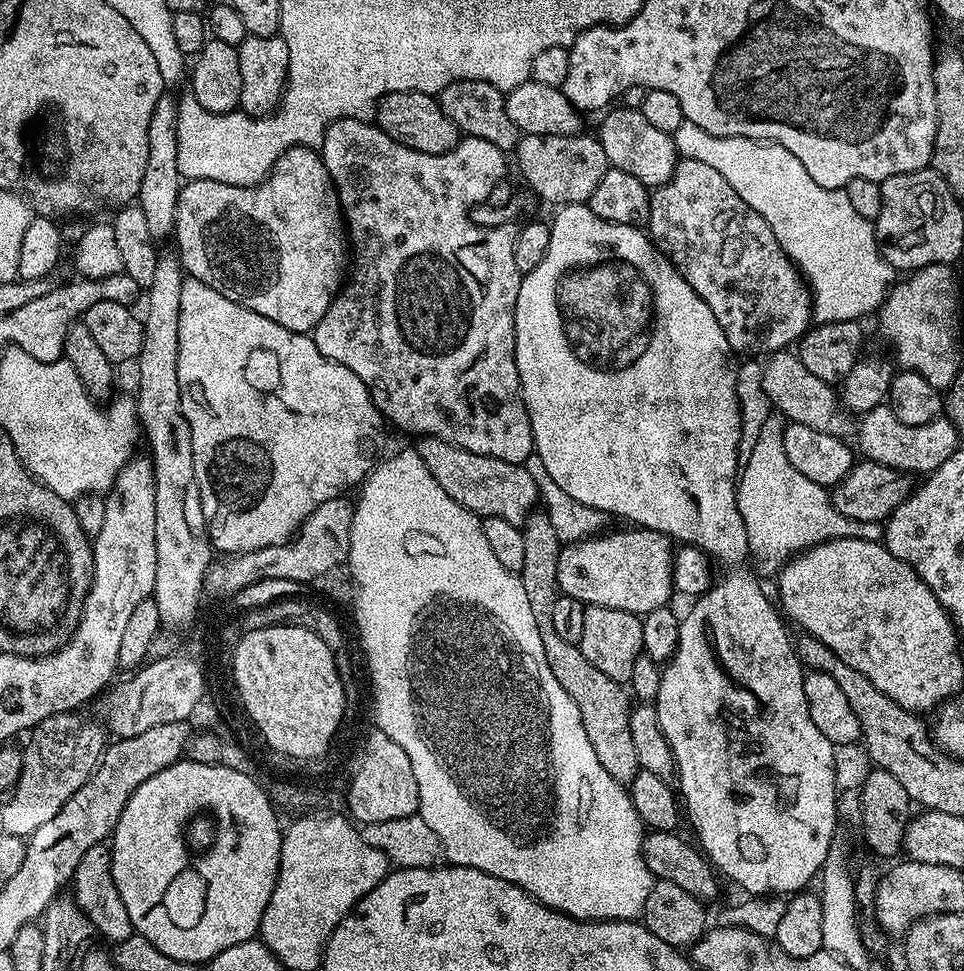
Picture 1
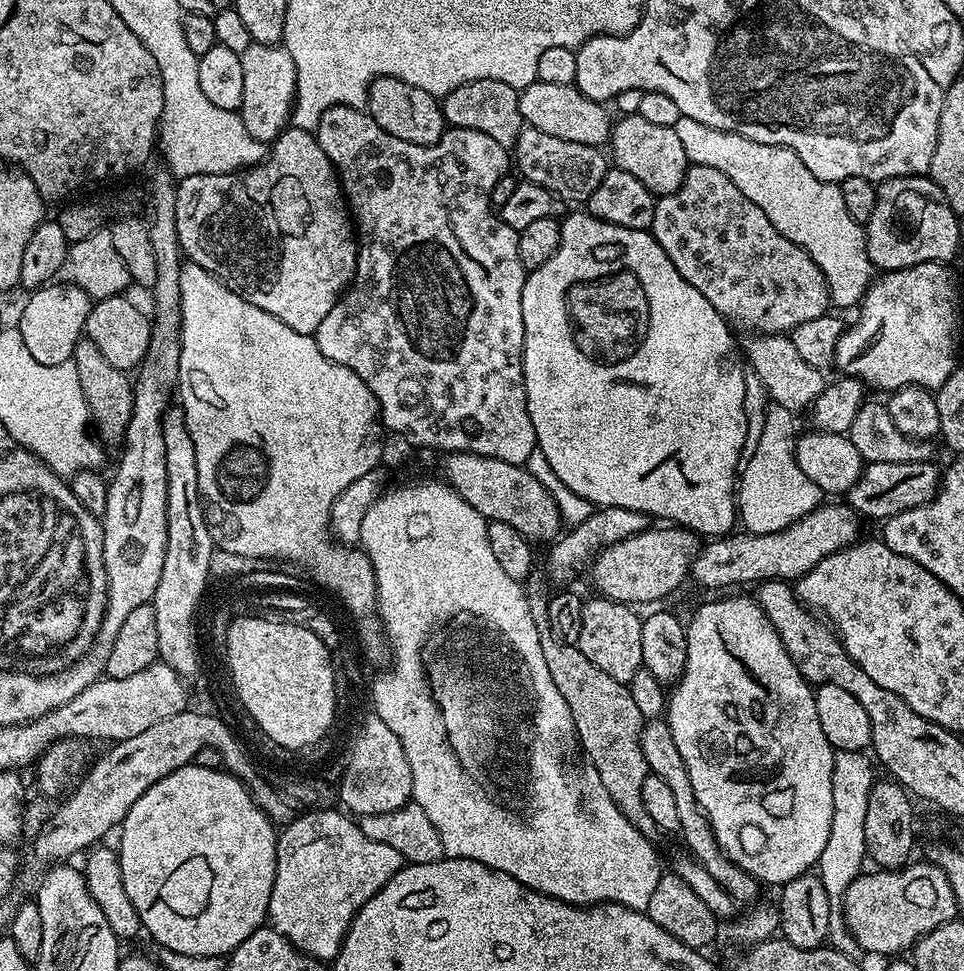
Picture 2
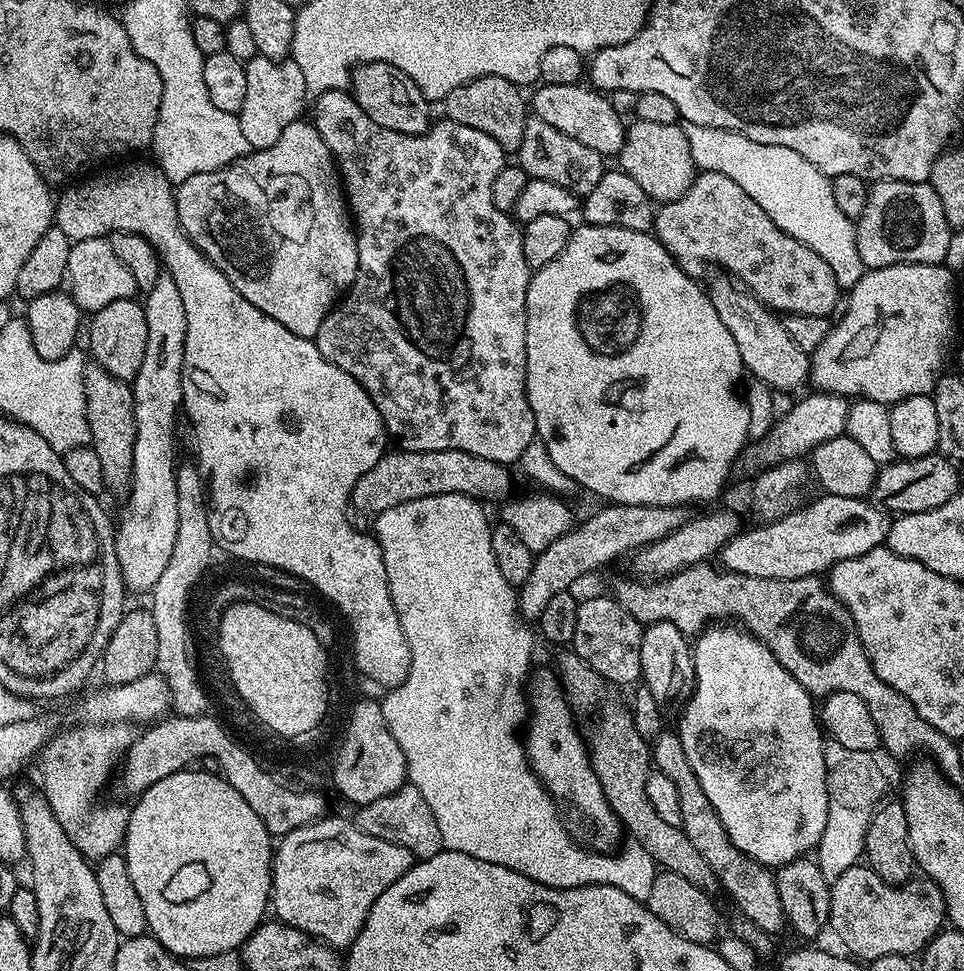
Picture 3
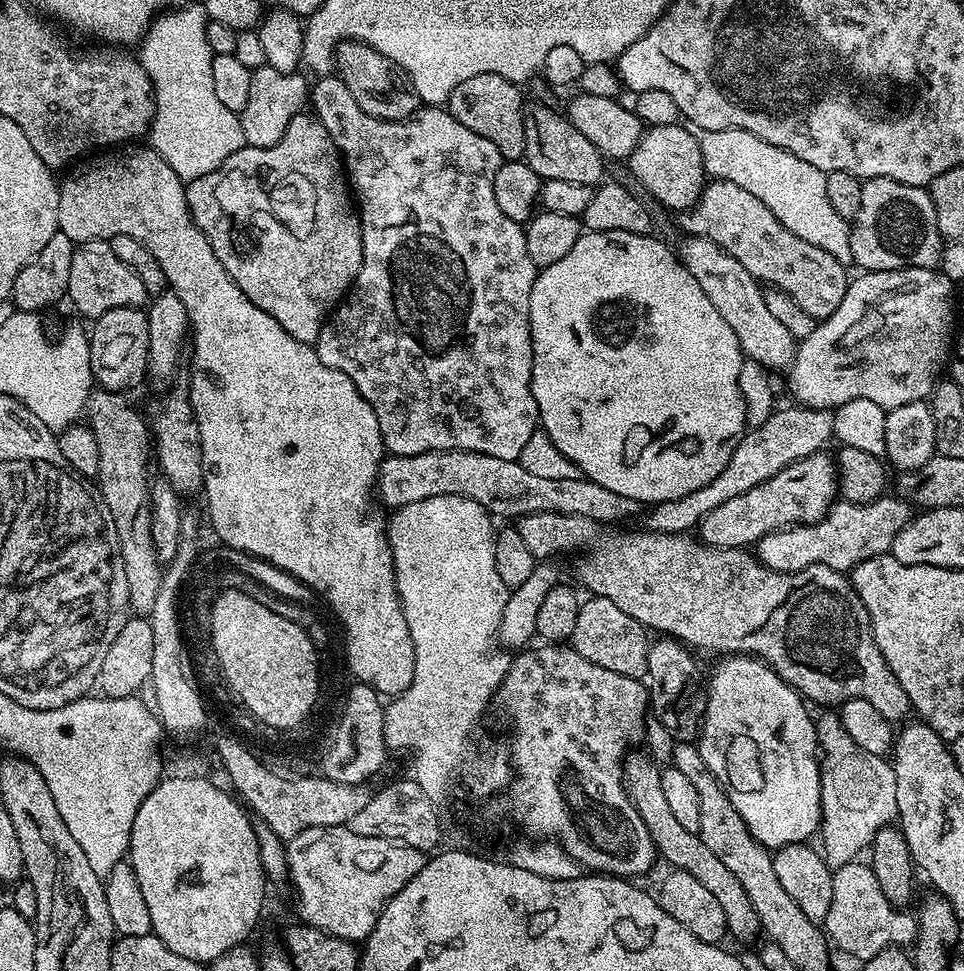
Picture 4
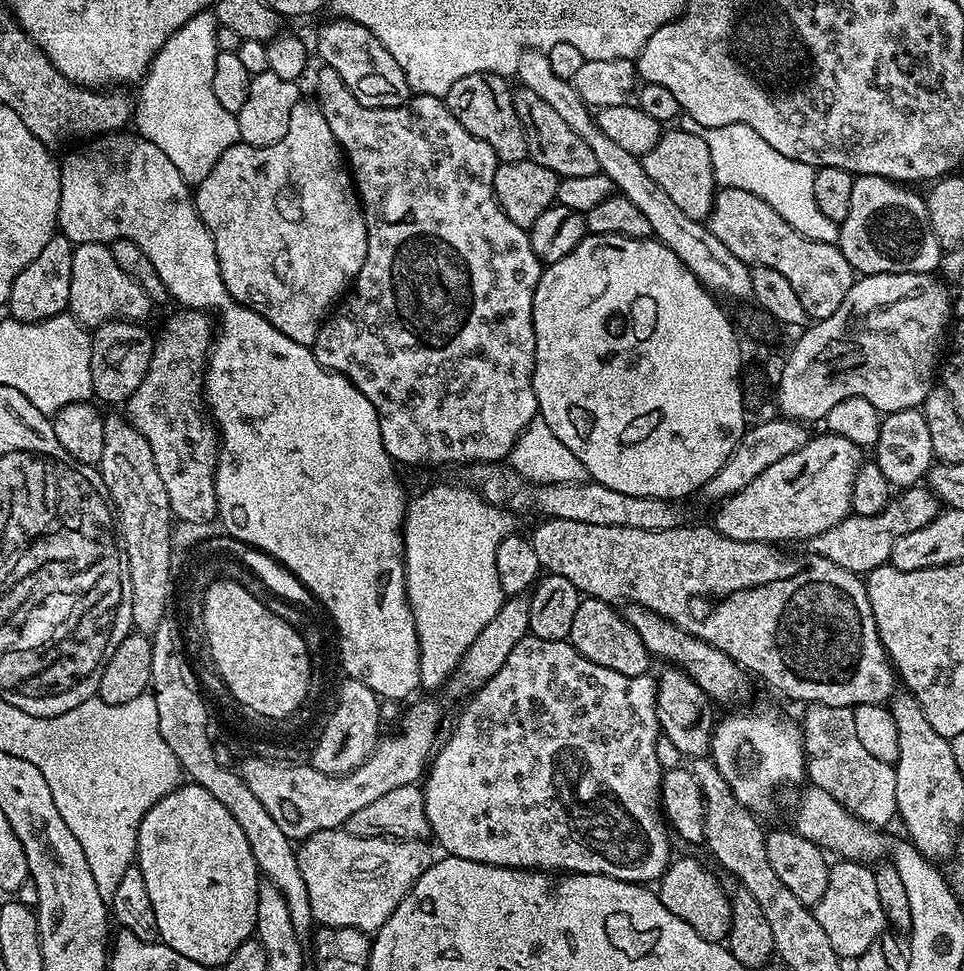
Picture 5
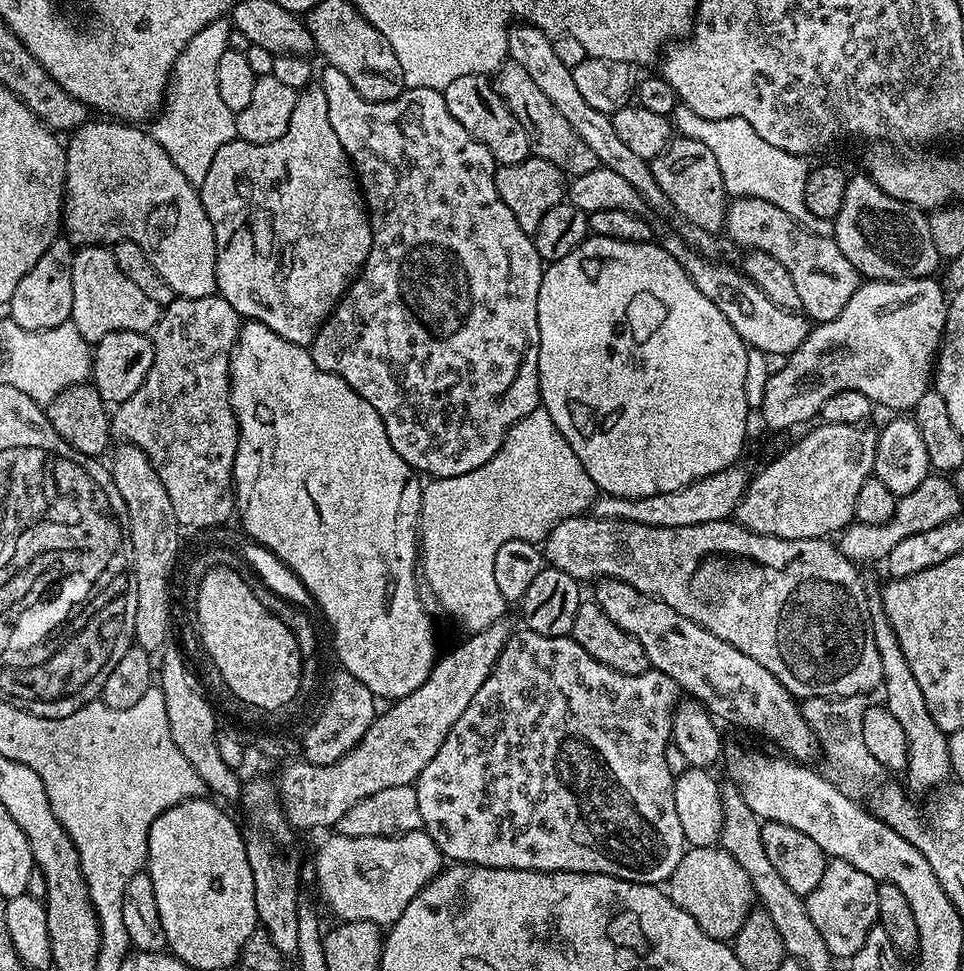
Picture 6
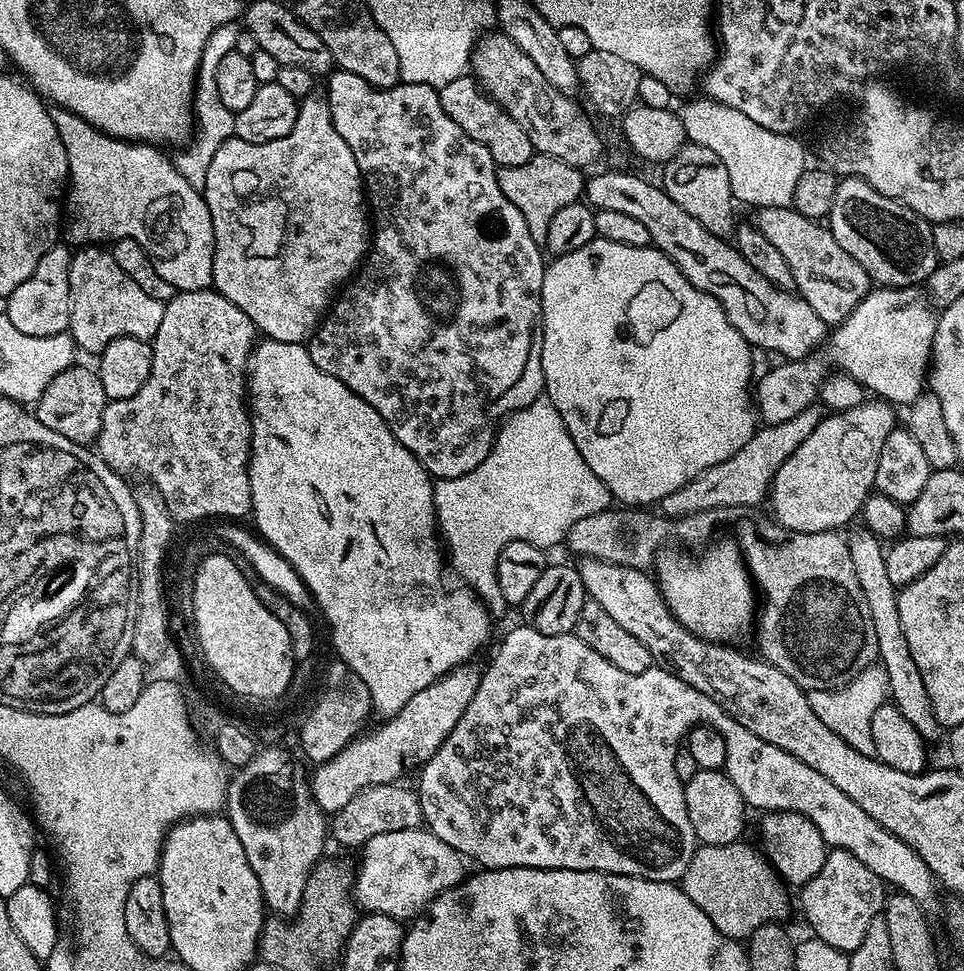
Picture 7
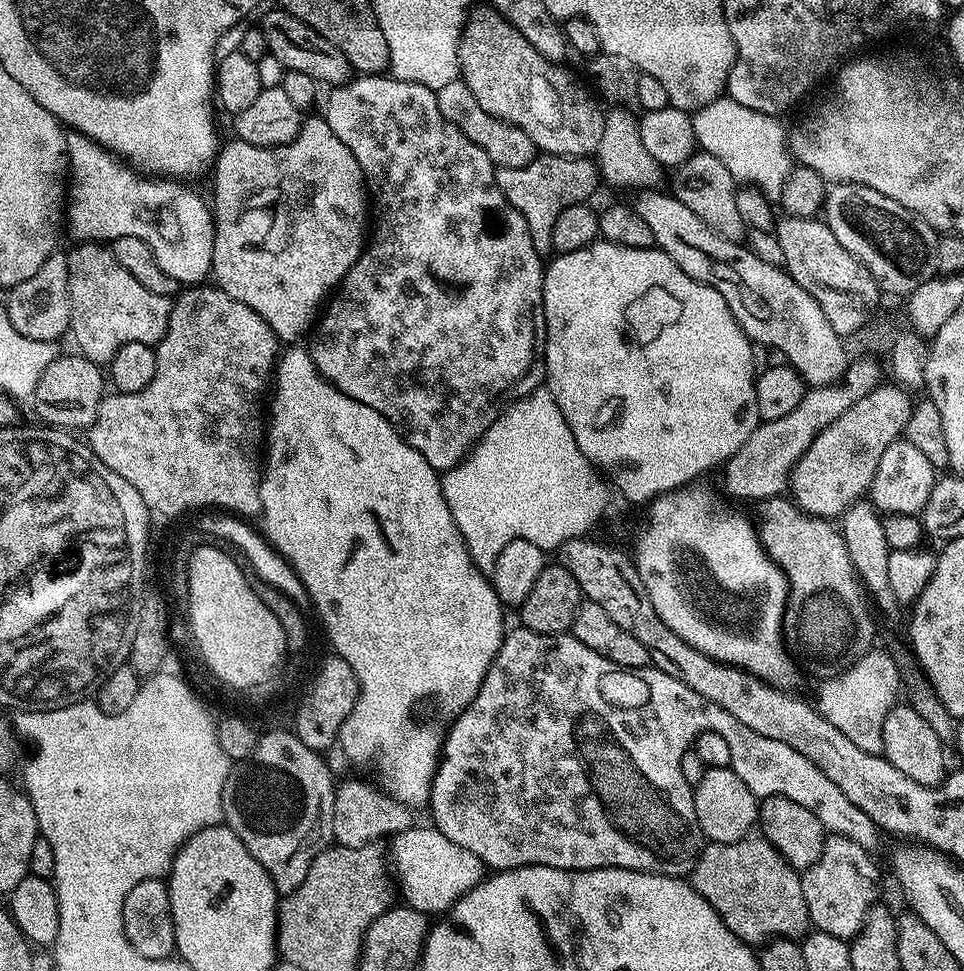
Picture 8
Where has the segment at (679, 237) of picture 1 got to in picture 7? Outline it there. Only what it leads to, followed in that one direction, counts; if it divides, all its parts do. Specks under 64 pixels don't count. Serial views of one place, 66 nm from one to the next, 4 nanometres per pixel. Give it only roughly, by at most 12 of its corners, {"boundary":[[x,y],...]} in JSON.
{"boundary":[[766,206],[757,230],[778,246],[795,291],[826,326],[870,281],[831,228]]}

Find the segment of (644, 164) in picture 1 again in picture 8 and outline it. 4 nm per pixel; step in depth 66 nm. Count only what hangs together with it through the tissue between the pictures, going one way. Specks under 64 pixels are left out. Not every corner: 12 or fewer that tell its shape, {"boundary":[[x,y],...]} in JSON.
{"boundary":[[697,150],[671,176],[671,195],[710,230],[745,239],[738,185]]}

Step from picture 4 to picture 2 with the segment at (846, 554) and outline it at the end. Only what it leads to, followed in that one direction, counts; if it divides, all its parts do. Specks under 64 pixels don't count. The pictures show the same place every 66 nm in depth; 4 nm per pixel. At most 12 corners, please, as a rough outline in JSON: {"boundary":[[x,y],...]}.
{"boundary":[[824,502],[781,532],[709,539],[704,588],[795,582],[857,543],[861,517]]}

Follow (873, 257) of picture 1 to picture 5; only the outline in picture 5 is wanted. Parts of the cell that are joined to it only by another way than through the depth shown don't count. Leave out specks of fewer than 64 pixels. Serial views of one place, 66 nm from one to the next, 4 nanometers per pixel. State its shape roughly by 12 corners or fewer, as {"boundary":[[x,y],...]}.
{"boundary":[[731,124],[699,132],[720,188],[750,190],[798,234],[836,244],[814,202],[816,169]]}

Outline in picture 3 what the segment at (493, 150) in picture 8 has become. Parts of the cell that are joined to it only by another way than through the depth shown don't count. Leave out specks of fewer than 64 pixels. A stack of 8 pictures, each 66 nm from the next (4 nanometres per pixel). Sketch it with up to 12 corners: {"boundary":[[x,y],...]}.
{"boundary":[[474,78],[448,96],[447,119],[519,153],[530,115],[518,85]]}

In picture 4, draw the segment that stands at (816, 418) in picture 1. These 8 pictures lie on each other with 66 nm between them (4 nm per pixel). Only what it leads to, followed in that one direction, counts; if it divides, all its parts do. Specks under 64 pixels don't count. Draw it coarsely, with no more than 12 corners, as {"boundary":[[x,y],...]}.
{"boundary":[[705,236],[680,261],[745,357],[784,370],[797,341],[750,270]]}

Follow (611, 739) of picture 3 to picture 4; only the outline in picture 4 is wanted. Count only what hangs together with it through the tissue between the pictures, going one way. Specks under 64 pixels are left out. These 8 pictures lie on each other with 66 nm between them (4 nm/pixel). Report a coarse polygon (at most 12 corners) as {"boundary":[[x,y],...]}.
{"boundary":[[624,758],[624,789],[659,859],[698,878],[726,914],[728,936],[761,935],[738,878],[674,818],[660,768]]}

